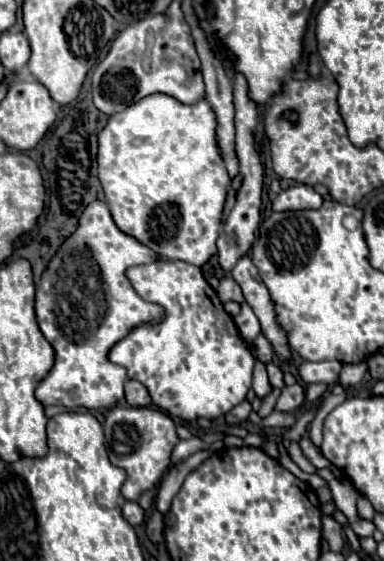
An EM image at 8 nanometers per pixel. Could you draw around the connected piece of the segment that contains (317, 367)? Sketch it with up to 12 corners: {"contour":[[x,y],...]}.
{"contour":[[302,362],[298,374],[306,384],[334,384],[340,362]]}

